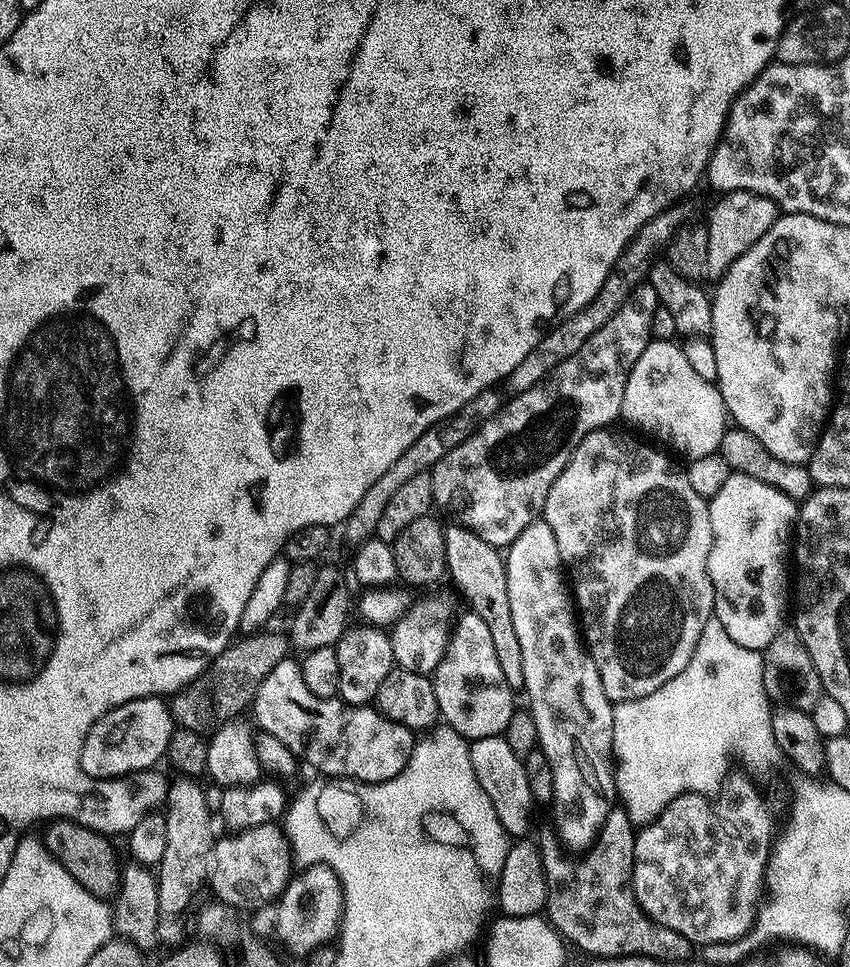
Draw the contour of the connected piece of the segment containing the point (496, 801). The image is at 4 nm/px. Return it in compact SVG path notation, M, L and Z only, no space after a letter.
M503 735L478 738L469 743L468 749L470 766L474 766L474 778L478 778L478 786L486 790L490 802L494 805L494 814L498 814L498 822L502 822L509 837L527 837L532 828L534 801L525 761L518 754L514 754L514 750L510 750L510 742L506 742Z

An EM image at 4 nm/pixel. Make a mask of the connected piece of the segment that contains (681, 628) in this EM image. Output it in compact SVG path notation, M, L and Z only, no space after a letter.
M611 427L600 428L597 432L586 434L582 442L570 454L570 462L554 478L554 486L550 486L550 494L546 494L546 502L542 519L554 530L554 542L558 542L558 554L561 565L570 577L570 588L574 593L574 604L578 609L578 624L582 629L582 639L592 656L594 666L598 666L598 678L602 682L602 690L606 690L608 699L613 702L621 700L637 700L646 698L646 694L654 694L658 686L670 682L674 674L678 674L690 662L694 650L698 646L698 638L708 620L713 619L716 603L714 602L714 586L708 573L708 559L712 545L712 527L710 526L710 510L708 501L690 487L687 471L675 468L659 447L651 448L648 444L639 444L632 436L623 436L620 432L612 432Z

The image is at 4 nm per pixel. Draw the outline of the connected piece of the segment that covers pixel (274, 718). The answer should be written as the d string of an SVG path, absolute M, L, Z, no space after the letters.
M292 658L278 662L278 666L266 674L262 686L258 686L258 694L252 700L250 712L256 715L256 724L260 727L257 729L282 742L283 746L293 752L297 761L304 763L305 760L325 777L359 780L361 784L377 784L394 778L404 769L406 762L410 762L412 747L417 742L413 729L386 718L375 706L347 704L336 696L318 698L318 694L313 694L306 682L302 682L300 665Z

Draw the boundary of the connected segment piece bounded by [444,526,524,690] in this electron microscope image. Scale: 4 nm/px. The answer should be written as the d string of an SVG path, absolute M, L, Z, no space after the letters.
M459 526L445 527L447 575L452 576L457 588L464 594L467 607L482 622L486 622L494 642L494 651L498 662L502 665L502 674L506 674L506 682L513 690L524 687L522 674L522 645L518 643L518 634L514 630L514 617L510 615L510 594L508 593L508 569L506 560L491 544L482 542L478 534L468 528Z

